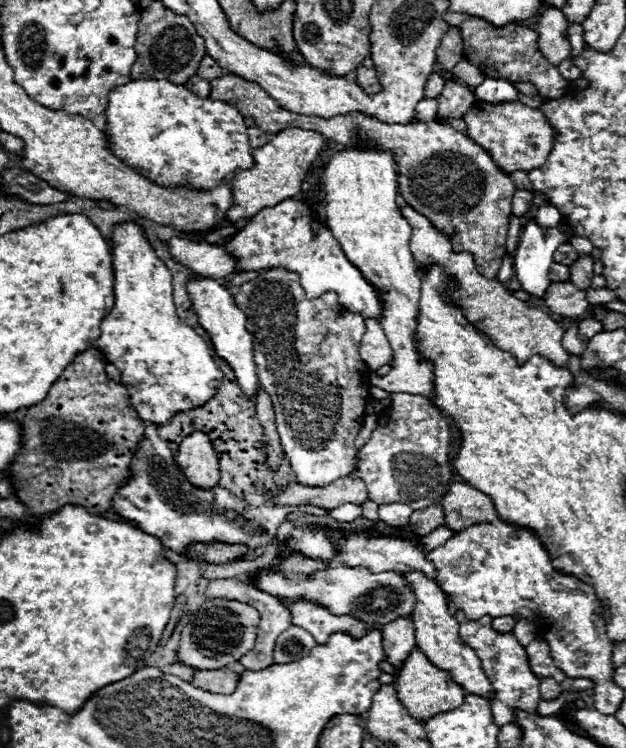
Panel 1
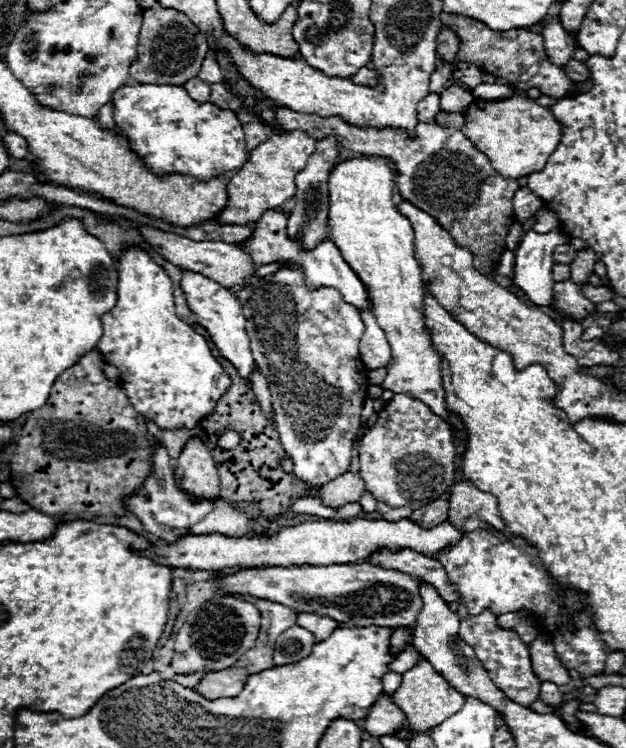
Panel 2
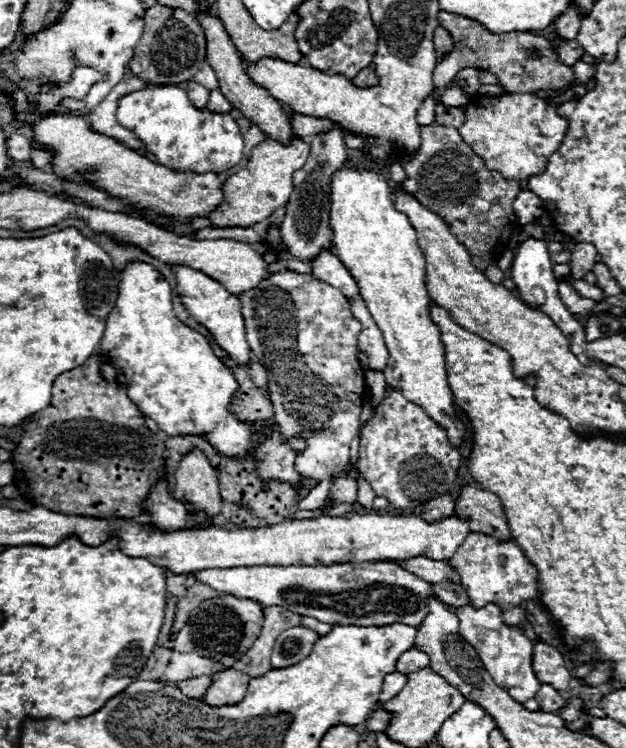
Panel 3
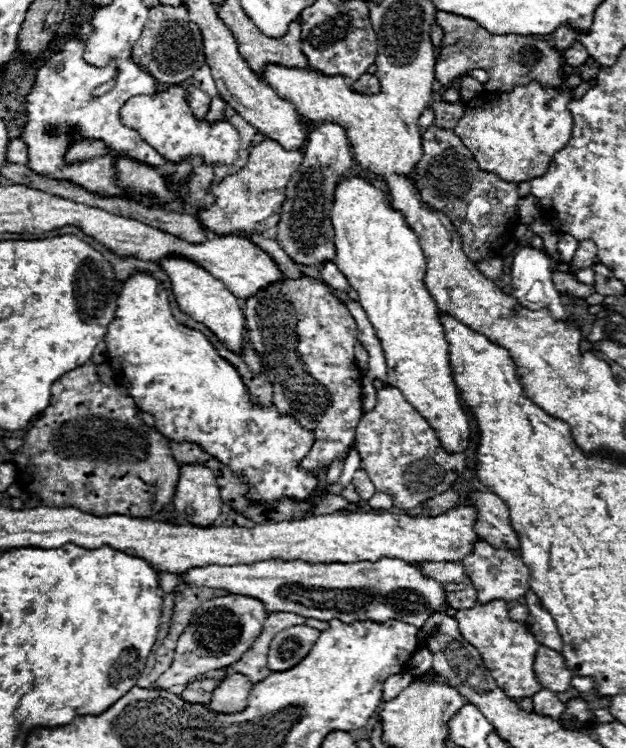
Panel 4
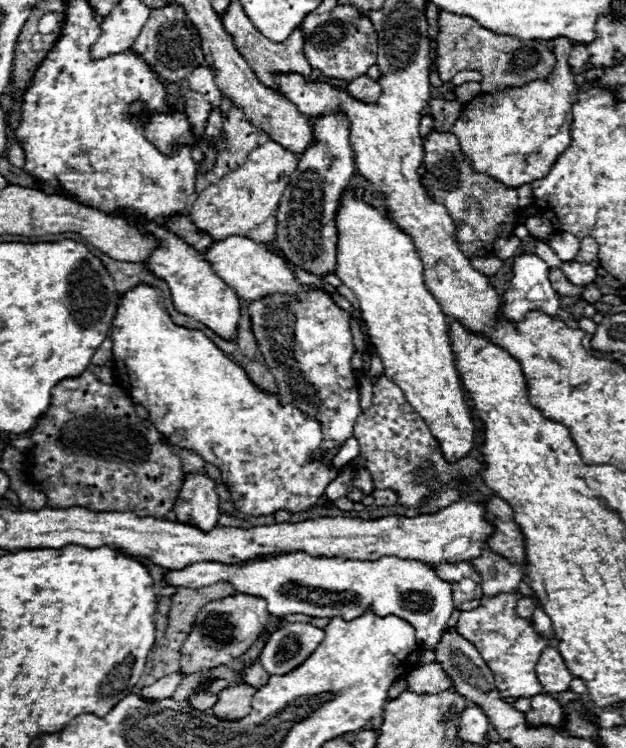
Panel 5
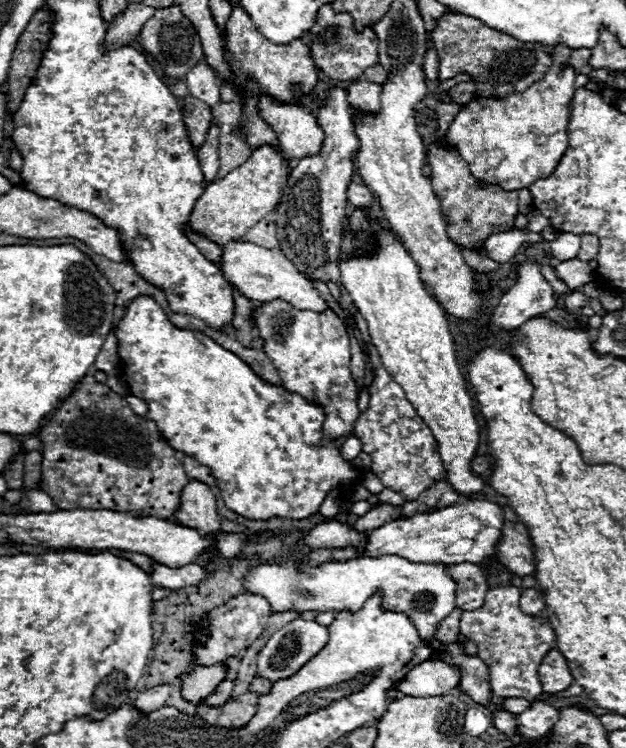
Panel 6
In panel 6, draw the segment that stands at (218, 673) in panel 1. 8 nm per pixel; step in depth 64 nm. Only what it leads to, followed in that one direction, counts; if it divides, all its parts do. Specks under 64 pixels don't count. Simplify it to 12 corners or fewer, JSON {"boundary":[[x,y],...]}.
{"boundary":[[248,692],[220,708],[218,726],[242,728],[258,712],[258,694]]}

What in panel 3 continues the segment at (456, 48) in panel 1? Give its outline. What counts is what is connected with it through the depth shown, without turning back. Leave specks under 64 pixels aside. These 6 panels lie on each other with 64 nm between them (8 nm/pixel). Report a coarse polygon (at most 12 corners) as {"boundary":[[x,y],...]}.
{"boundary":[[442,28],[434,30],[434,46],[442,54],[452,50],[452,38]]}

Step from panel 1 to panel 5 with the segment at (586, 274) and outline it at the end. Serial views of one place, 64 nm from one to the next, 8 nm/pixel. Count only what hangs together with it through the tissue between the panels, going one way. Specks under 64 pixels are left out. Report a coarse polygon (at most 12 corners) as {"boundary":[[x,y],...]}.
{"boundary":[[592,236],[580,240],[574,260],[590,264],[596,260],[598,242]]}

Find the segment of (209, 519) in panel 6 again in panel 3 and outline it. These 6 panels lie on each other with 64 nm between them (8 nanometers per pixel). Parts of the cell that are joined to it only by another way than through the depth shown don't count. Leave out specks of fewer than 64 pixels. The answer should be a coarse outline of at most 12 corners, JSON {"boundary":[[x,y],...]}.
{"boundary":[[200,450],[174,472],[172,496],[188,510],[220,514],[216,470]]}

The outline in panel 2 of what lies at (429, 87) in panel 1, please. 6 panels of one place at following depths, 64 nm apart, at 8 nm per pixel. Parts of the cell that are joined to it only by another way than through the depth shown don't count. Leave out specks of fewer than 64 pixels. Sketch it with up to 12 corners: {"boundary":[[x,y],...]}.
{"boundary":[[440,14],[458,34],[454,62],[432,74],[440,94],[458,62],[562,98],[574,86],[548,60],[544,38],[494,32],[460,14]]}

